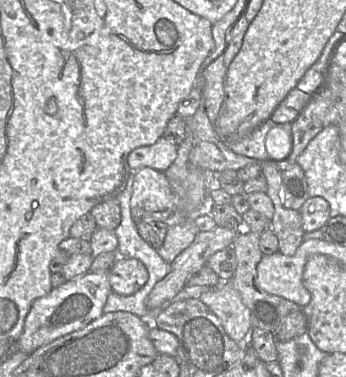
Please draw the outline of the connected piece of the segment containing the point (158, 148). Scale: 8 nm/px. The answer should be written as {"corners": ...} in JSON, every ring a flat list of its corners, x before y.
{"corners":[[163,135,152,145,132,150,127,157,129,168,131,172,144,167,151,167,157,171,165,172,175,161,177,148,178,145]]}

